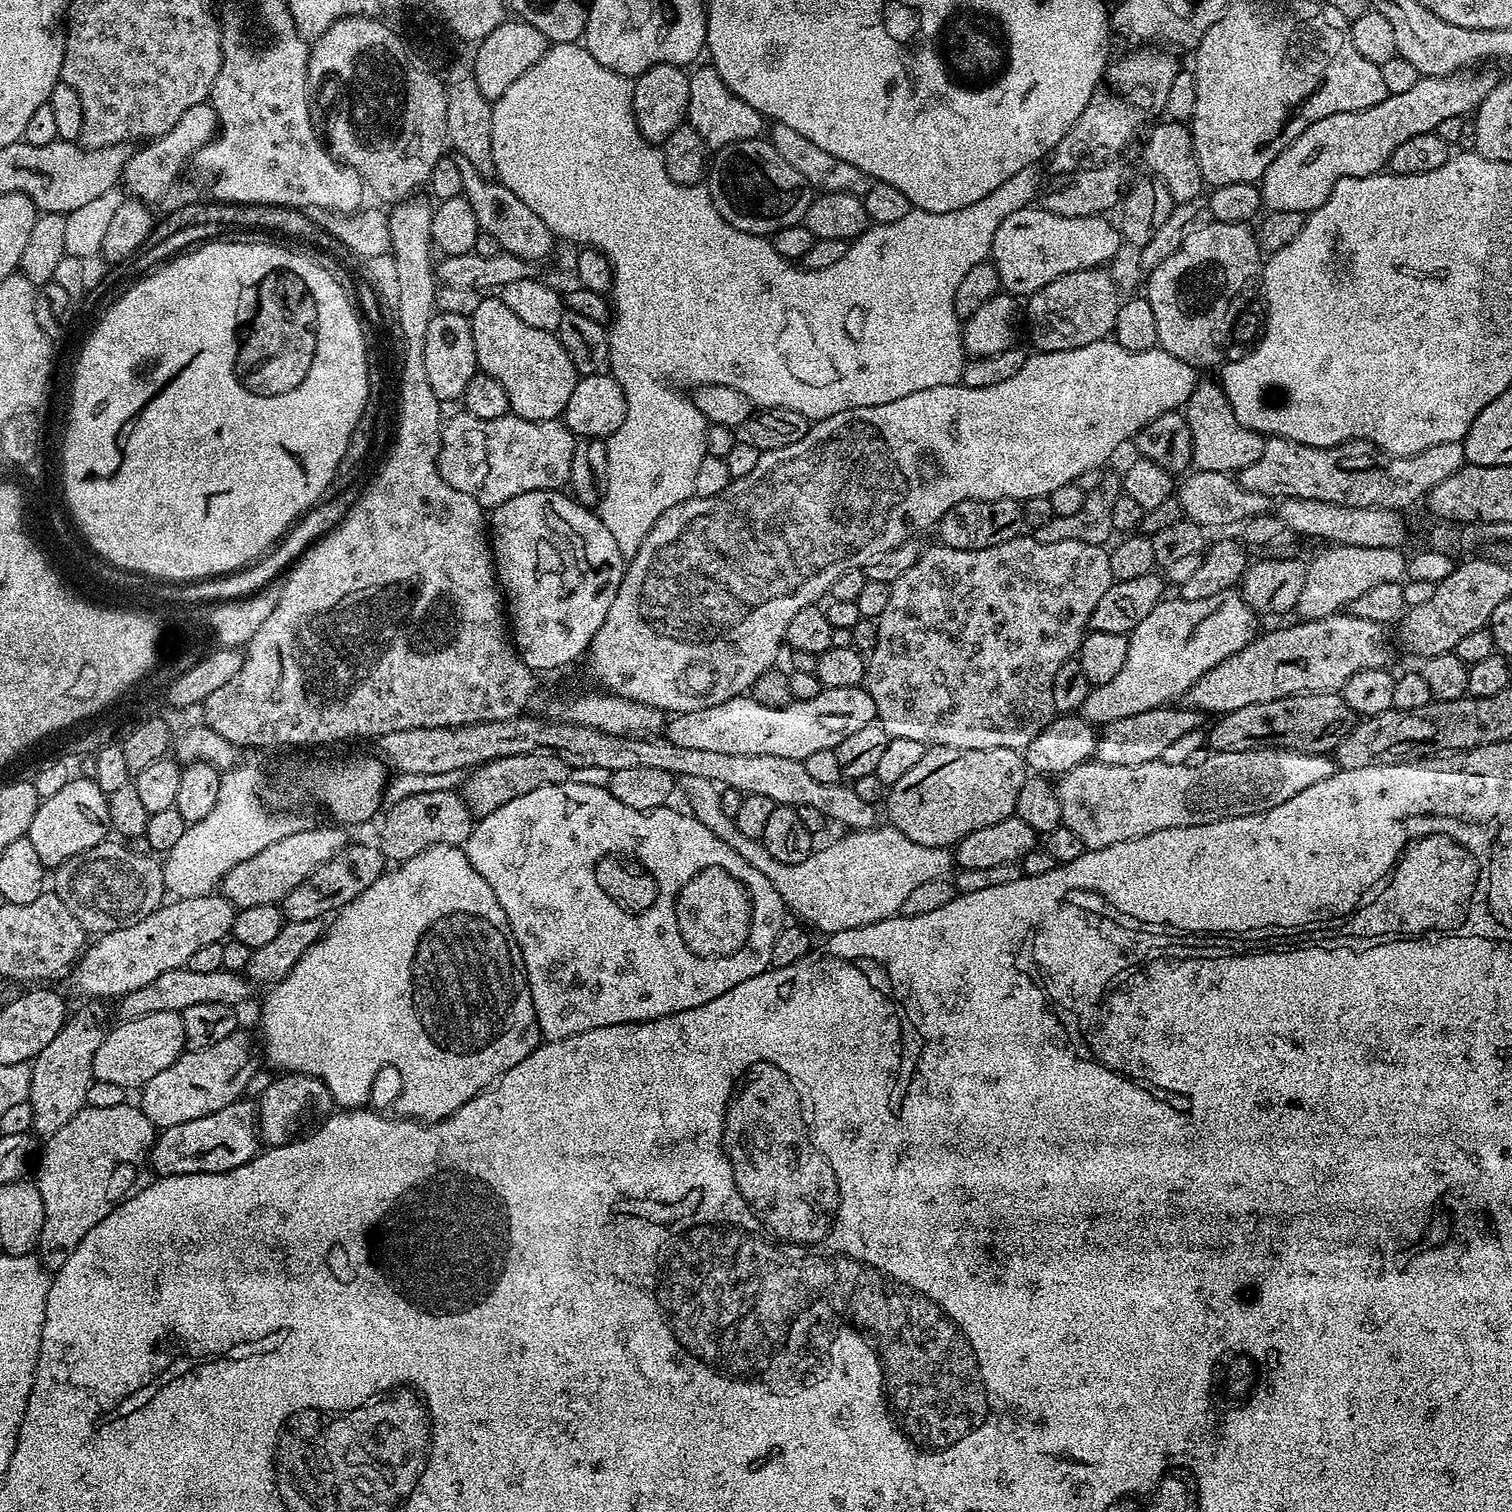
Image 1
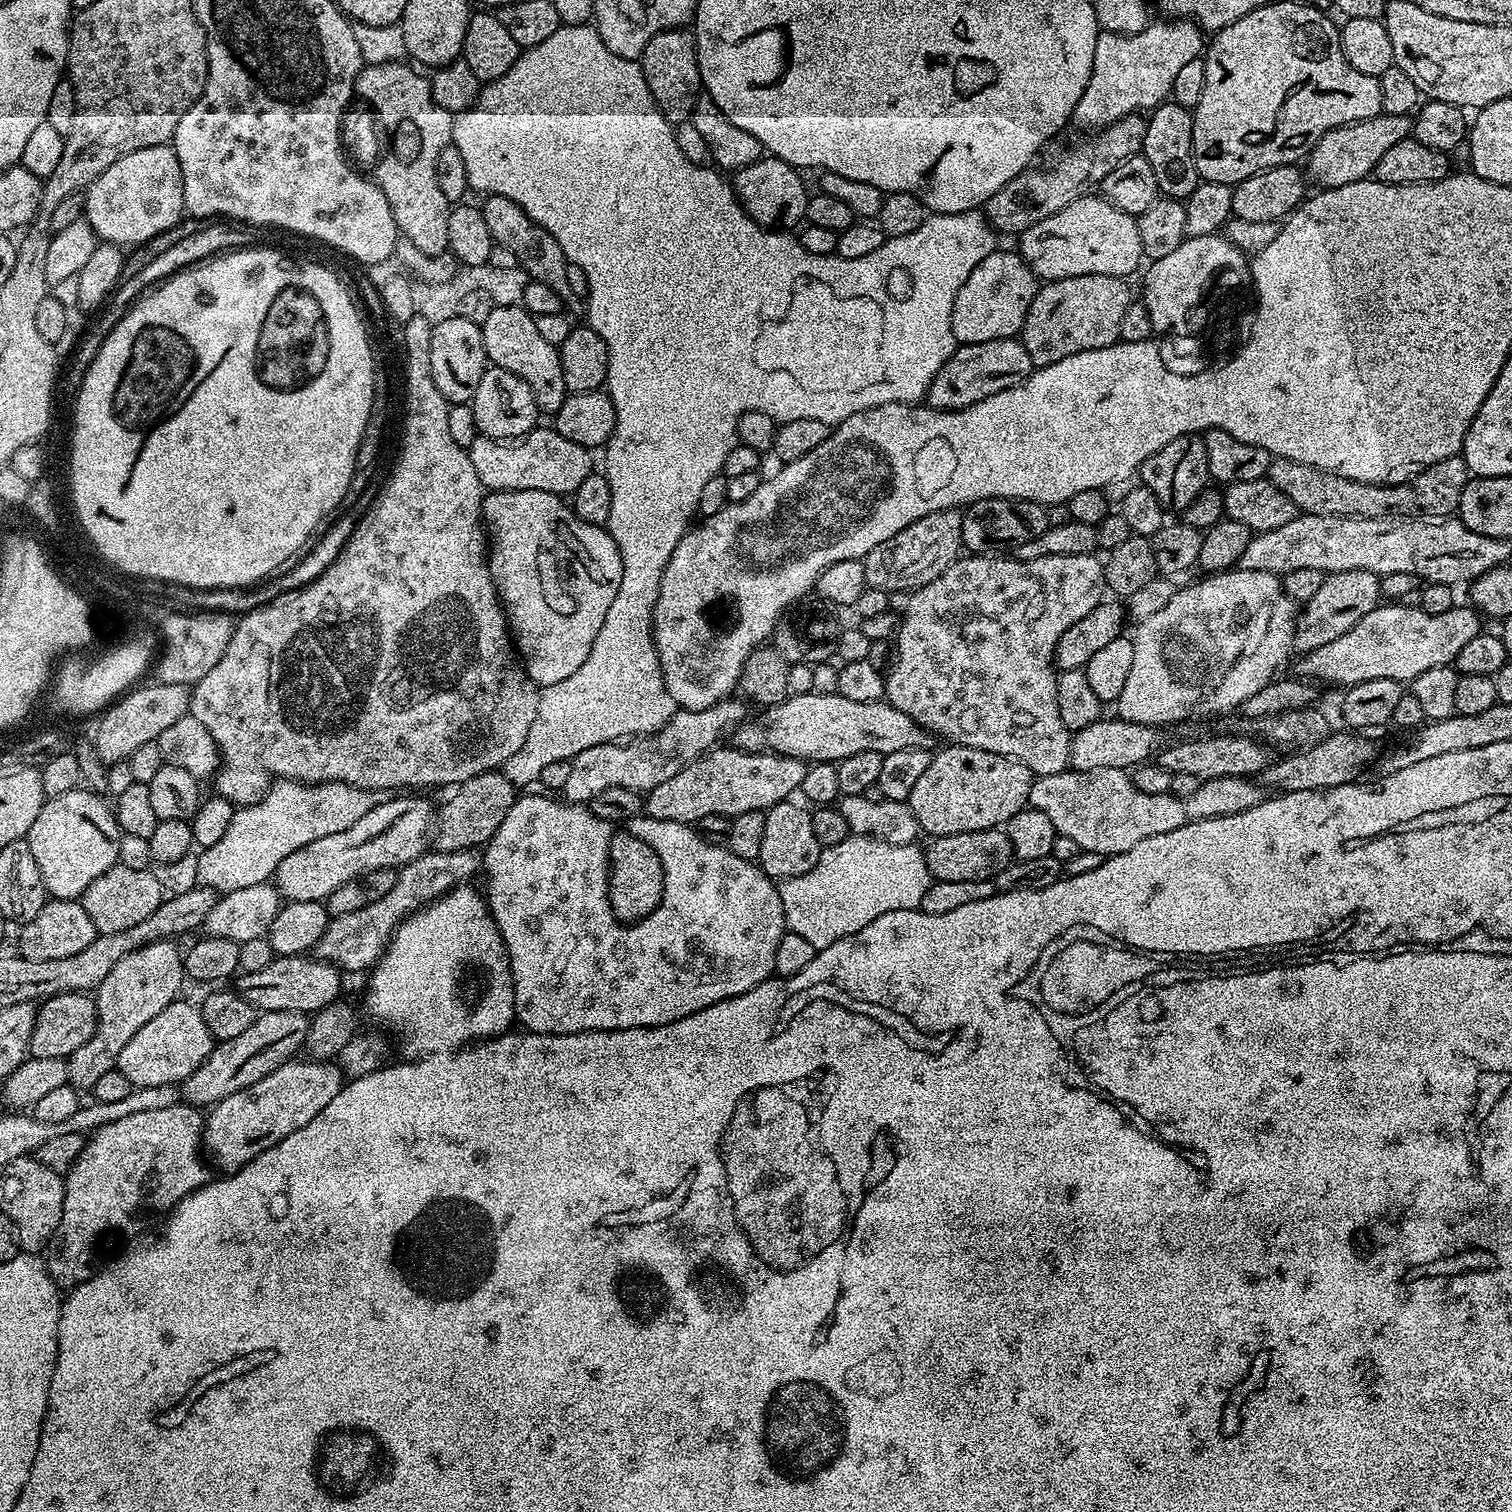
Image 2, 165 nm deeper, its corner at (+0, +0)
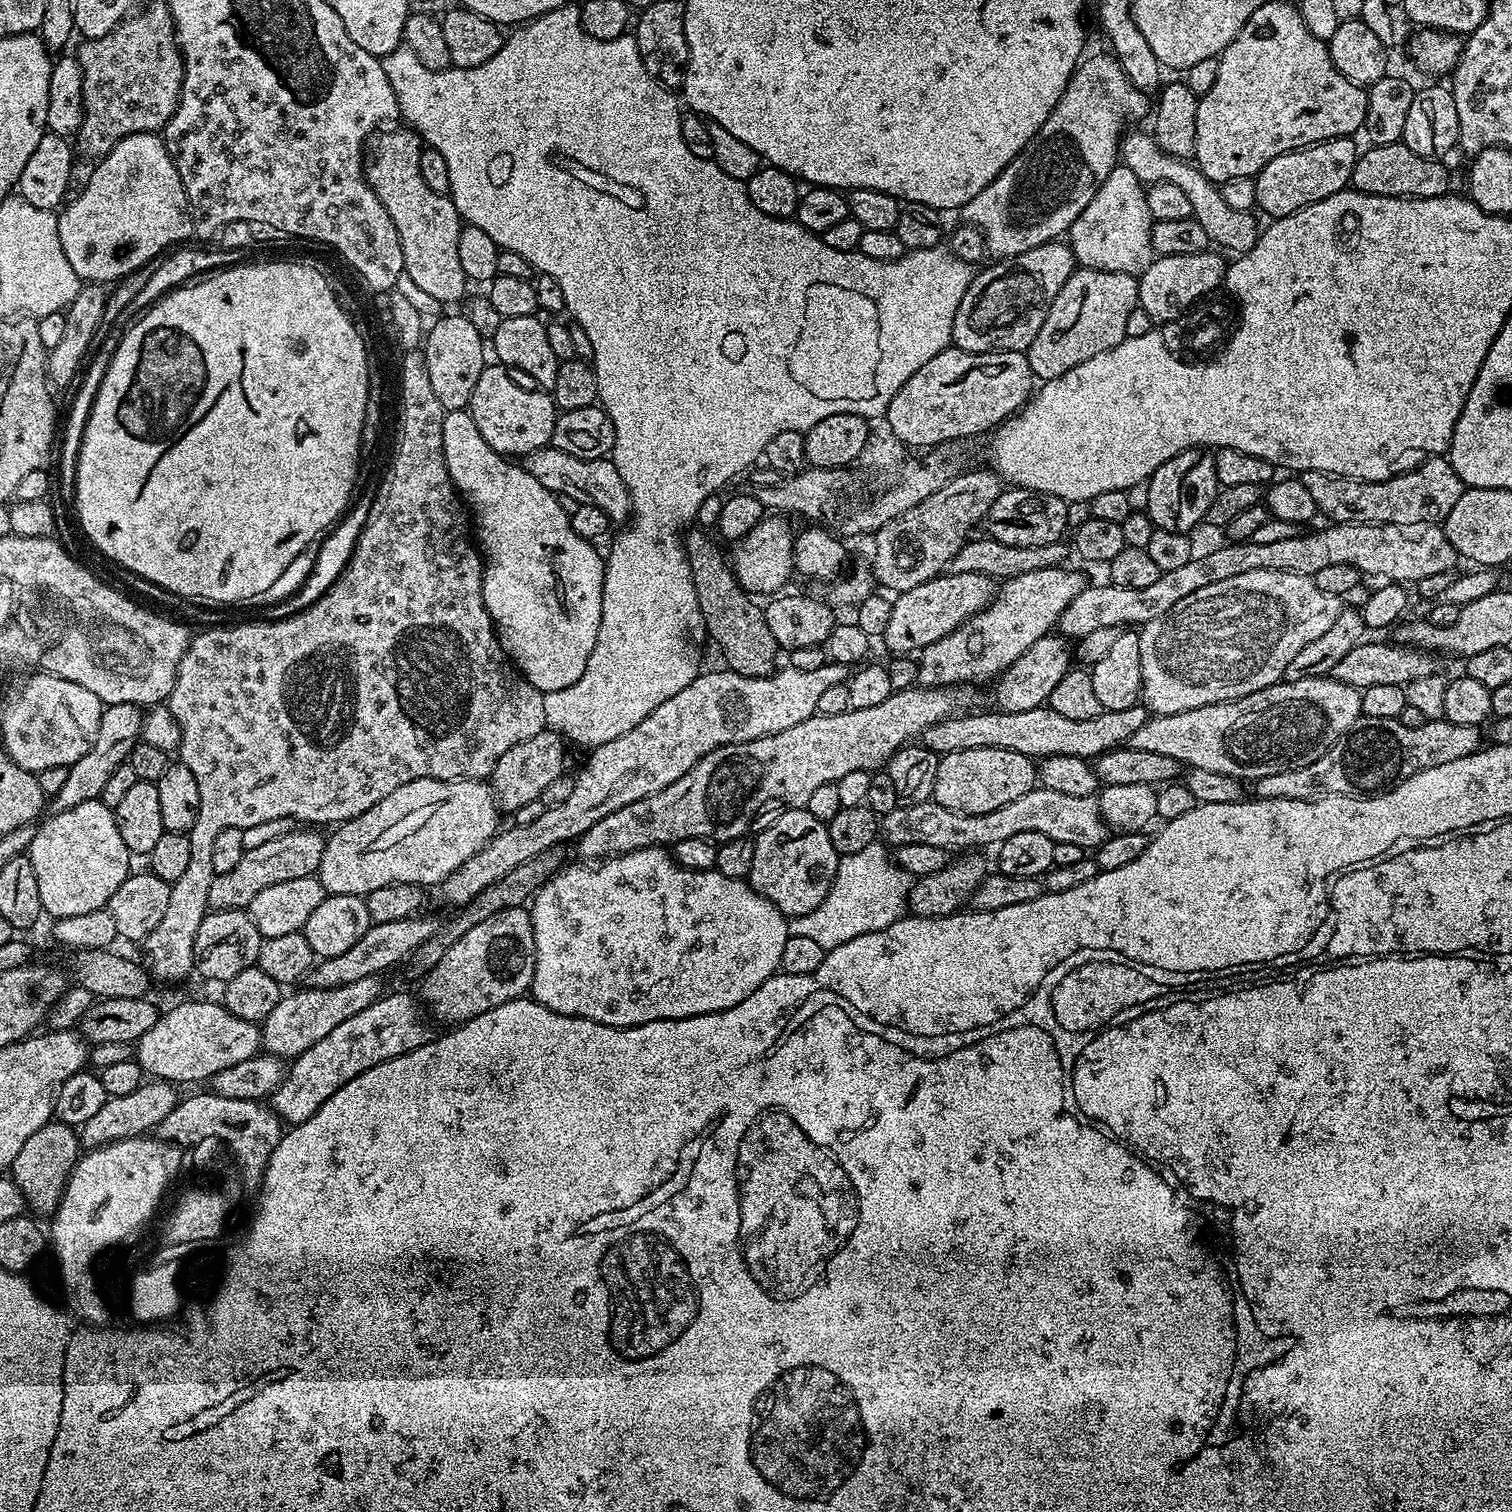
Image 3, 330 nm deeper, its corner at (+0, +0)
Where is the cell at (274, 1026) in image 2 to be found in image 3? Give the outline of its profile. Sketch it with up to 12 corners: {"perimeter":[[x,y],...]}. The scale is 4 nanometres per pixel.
{"perimeter":[[380,976],[281,995],[269,1056],[295,1058],[385,995]]}

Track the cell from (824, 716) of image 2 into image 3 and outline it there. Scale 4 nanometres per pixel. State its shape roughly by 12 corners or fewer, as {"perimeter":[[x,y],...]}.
{"perimeter":[[1143,703],[1098,718],[1041,706],[953,714],[923,747],[1091,761],[1131,741]]}

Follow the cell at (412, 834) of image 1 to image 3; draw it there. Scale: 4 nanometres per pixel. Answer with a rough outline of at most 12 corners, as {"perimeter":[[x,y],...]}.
{"perimeter":[[551,730],[510,746],[490,777],[513,814],[565,775],[564,737]]}

